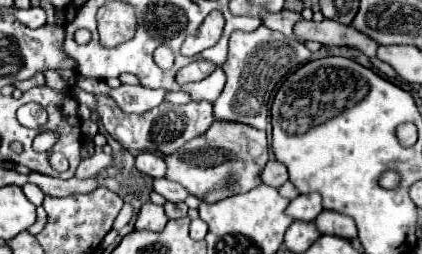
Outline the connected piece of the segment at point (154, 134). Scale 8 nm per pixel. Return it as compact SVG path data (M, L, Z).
M97 95L97 111L101 115L101 123L105 131L119 141L127 151L149 151L159 157L165 157L167 153L177 153L187 141L201 137L213 123L213 107L209 101L193 101L187 105L173 105L173 103L161 103L159 107L143 113L133 115L125 113L117 107L117 103L111 97Z

